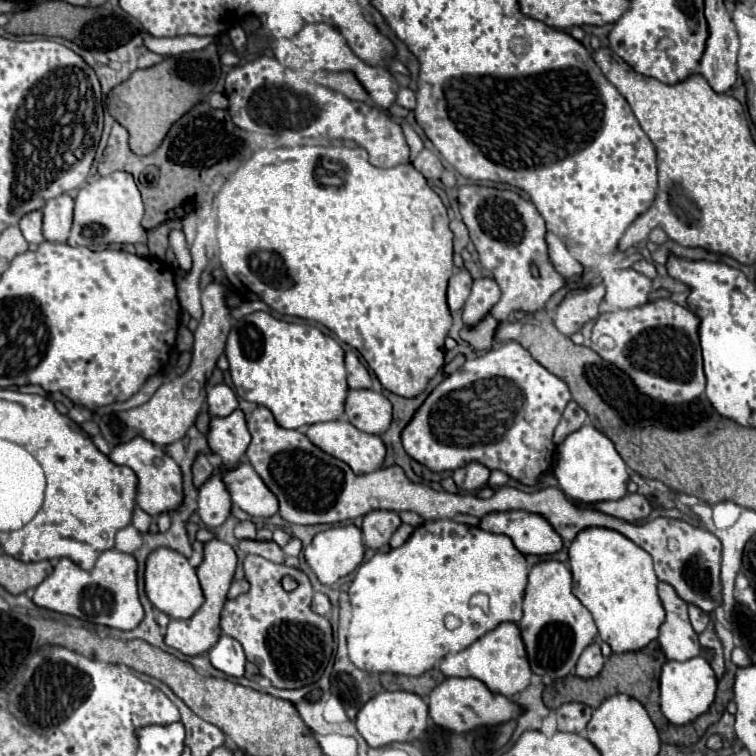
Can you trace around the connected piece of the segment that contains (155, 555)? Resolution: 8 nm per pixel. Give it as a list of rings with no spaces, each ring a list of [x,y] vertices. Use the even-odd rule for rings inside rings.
[[[160,547],[150,553],[146,559],[146,573],[144,573],[144,583],[146,583],[146,595],[150,603],[166,613],[170,619],[186,619],[192,617],[200,607],[202,607],[202,587],[196,575],[196,569],[188,563],[184,555],[178,551],[172,551],[168,547]]]

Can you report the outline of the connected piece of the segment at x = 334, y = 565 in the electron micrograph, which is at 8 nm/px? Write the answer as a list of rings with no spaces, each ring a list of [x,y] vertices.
[[[356,525],[320,531],[304,549],[304,557],[320,583],[334,585],[362,563],[362,531]]]

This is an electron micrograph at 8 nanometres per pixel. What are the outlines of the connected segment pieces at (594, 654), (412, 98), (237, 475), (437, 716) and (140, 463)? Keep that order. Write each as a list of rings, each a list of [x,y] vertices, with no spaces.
[[[592,643],[580,655],[580,659],[576,663],[576,675],[578,677],[584,677],[584,679],[596,677],[602,671],[602,665],[604,665],[604,657],[600,653],[600,645],[598,643]]]
[[[400,89],[396,103],[412,111],[412,109],[416,107],[416,95],[414,95],[414,91],[412,91],[412,89]]]
[[[242,459],[236,469],[224,475],[224,483],[232,495],[234,505],[238,505],[248,515],[272,517],[278,513],[278,497],[266,489],[262,477],[254,473],[254,467],[246,459]]]
[[[448,677],[428,695],[430,717],[436,725],[450,729],[454,733],[468,733],[484,725],[502,725],[524,713],[524,707],[514,703],[510,697],[502,697],[500,693],[492,693],[482,685],[482,681],[474,677]]]
[[[136,437],[128,443],[122,443],[112,449],[110,459],[116,465],[126,465],[130,467],[136,477],[138,477],[138,495],[136,495],[136,505],[146,511],[148,515],[156,517],[160,513],[174,513],[182,507],[184,503],[184,489],[182,489],[182,471],[176,465],[176,461],[164,453],[160,447],[154,443],[146,441],[144,437]]]

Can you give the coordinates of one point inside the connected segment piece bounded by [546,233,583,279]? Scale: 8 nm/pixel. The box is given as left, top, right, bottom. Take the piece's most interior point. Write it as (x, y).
(565, 264)

